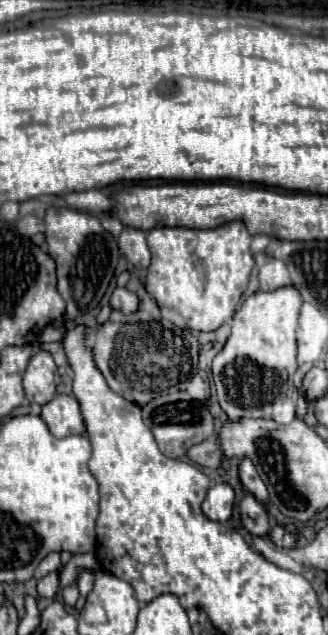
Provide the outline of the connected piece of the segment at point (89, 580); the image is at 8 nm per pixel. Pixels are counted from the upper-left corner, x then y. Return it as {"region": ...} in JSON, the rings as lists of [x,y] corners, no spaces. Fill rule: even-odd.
{"region":[[[84,571],[80,575],[80,579],[78,579],[78,587],[80,587],[80,595],[88,595],[92,591],[92,587],[94,587],[94,573]]]}

